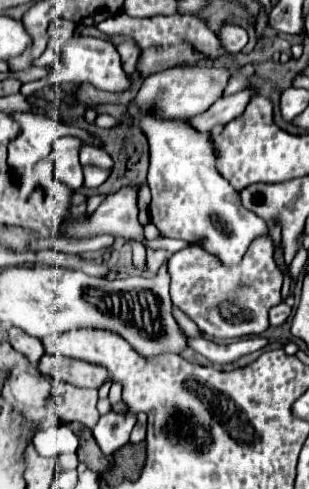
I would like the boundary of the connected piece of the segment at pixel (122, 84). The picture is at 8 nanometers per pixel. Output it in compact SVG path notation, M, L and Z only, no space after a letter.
M66 19L50 23L48 37L50 37L48 45L54 51L58 51L58 59L52 65L46 79L22 85L22 95L24 97L28 97L28 95L32 95L32 93L44 87L59 86L62 83L80 83L80 85L82 83L92 83L96 89L104 89L104 91L126 91L130 87L130 79L122 71L120 55L118 55L118 51L112 43L102 41L102 39L94 39L94 37L76 35L76 25L72 21L66 21Z

